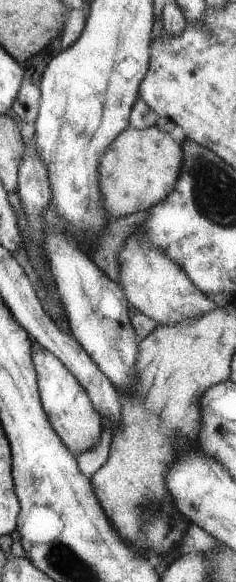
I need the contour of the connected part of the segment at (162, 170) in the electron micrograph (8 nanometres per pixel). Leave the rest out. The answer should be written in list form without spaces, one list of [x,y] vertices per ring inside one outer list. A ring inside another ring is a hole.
[[[129,124],[99,158],[98,184],[108,220],[149,210],[162,202],[174,190],[182,167],[181,143],[174,141],[170,133],[160,131],[156,125],[137,129]]]

